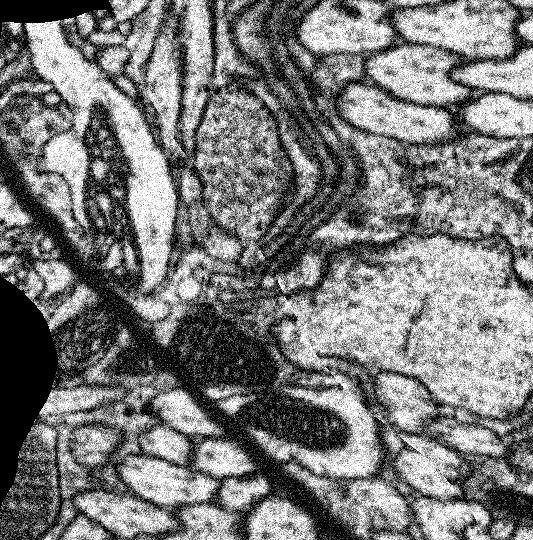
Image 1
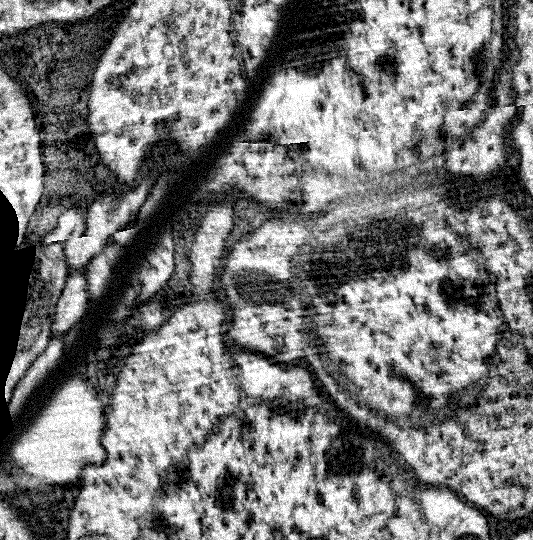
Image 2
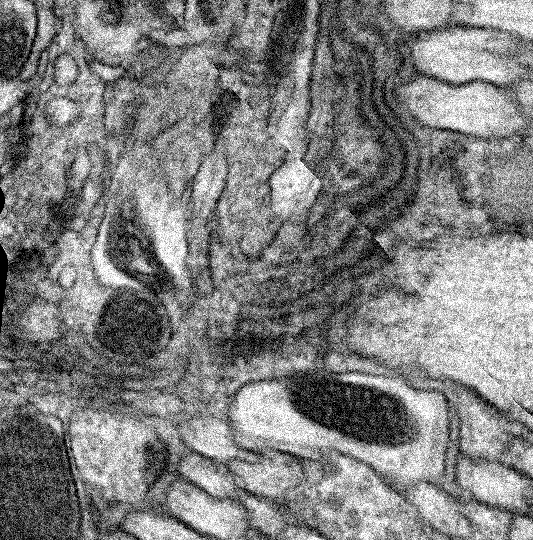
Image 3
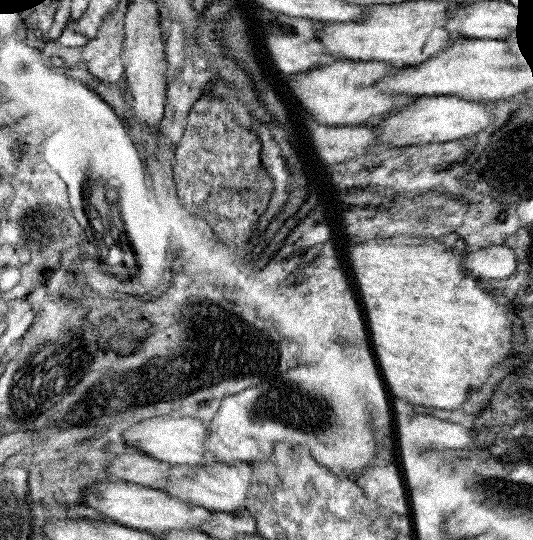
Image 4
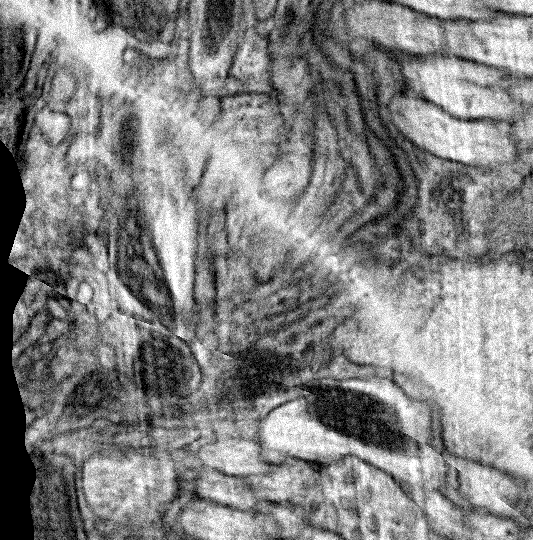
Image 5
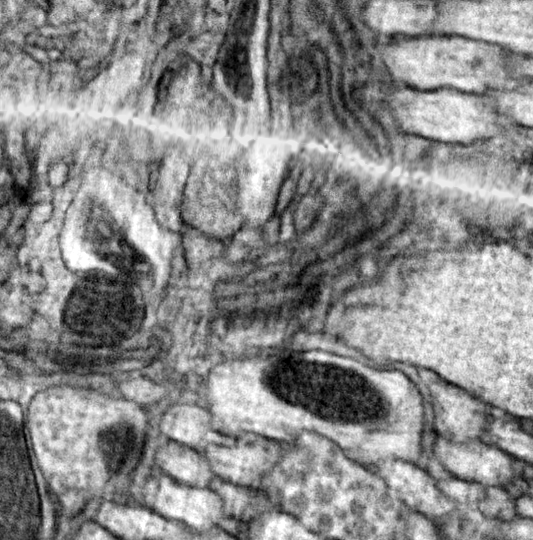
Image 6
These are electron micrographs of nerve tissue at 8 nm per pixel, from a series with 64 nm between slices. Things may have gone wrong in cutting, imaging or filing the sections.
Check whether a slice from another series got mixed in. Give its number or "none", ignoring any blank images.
2

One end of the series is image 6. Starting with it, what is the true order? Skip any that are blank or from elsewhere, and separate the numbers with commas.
6, 3, 5, 1, 4

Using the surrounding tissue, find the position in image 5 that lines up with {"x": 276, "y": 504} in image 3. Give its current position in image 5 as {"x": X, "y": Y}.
{"x": 303, "y": 511}

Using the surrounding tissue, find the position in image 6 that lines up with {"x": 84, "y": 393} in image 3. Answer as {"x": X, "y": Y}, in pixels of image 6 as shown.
{"x": 48, "y": 379}

